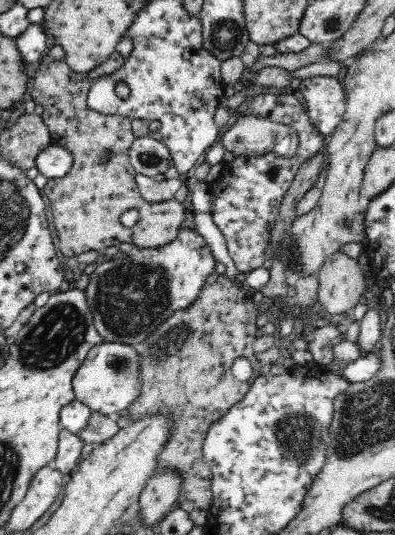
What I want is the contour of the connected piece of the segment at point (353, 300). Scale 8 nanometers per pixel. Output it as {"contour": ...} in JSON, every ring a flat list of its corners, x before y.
{"contour":[[340,250,333,253,324,265,314,270,311,275,318,281,317,297,322,306,322,313,326,315,343,314,358,305,365,287,364,272,358,259,352,258]]}

